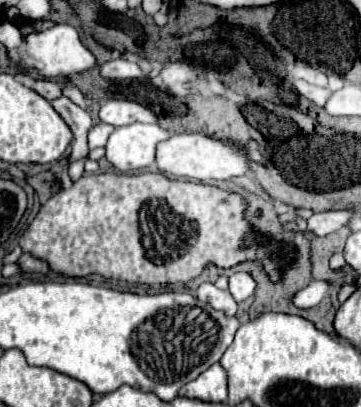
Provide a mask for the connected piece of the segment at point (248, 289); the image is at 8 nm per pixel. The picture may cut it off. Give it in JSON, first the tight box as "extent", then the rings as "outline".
{"extent":[230,272,256,302],"outline":[[[236,272],[230,276],[230,292],[236,302],[250,298],[256,292],[256,280],[250,272]]]}

